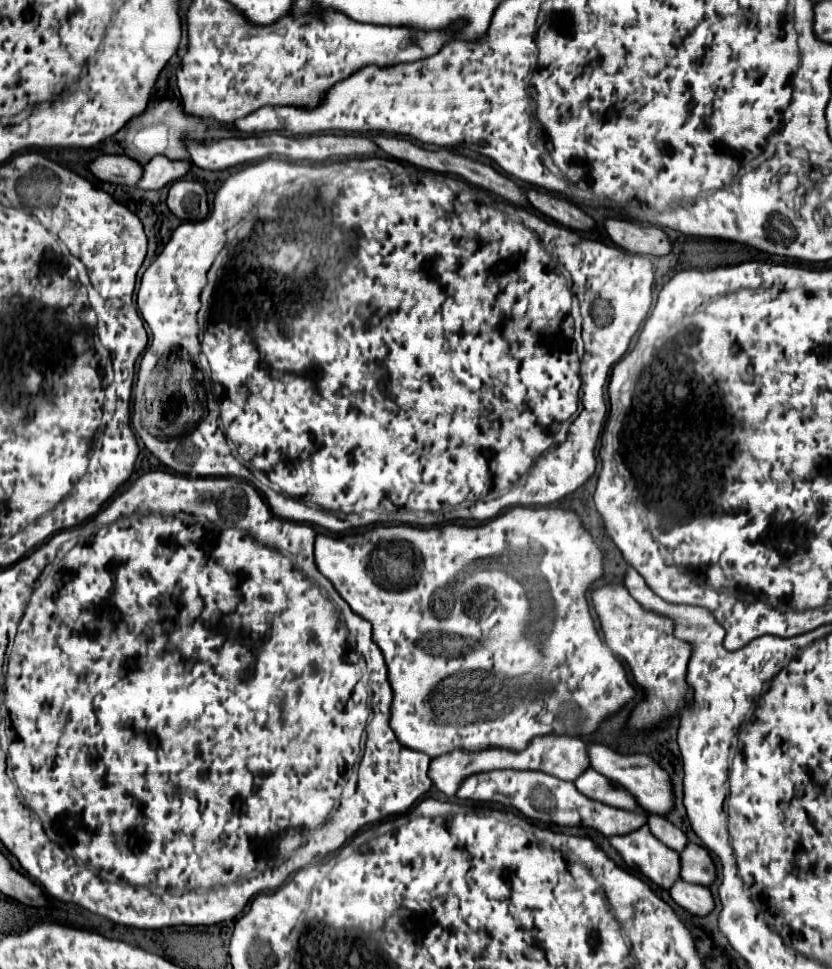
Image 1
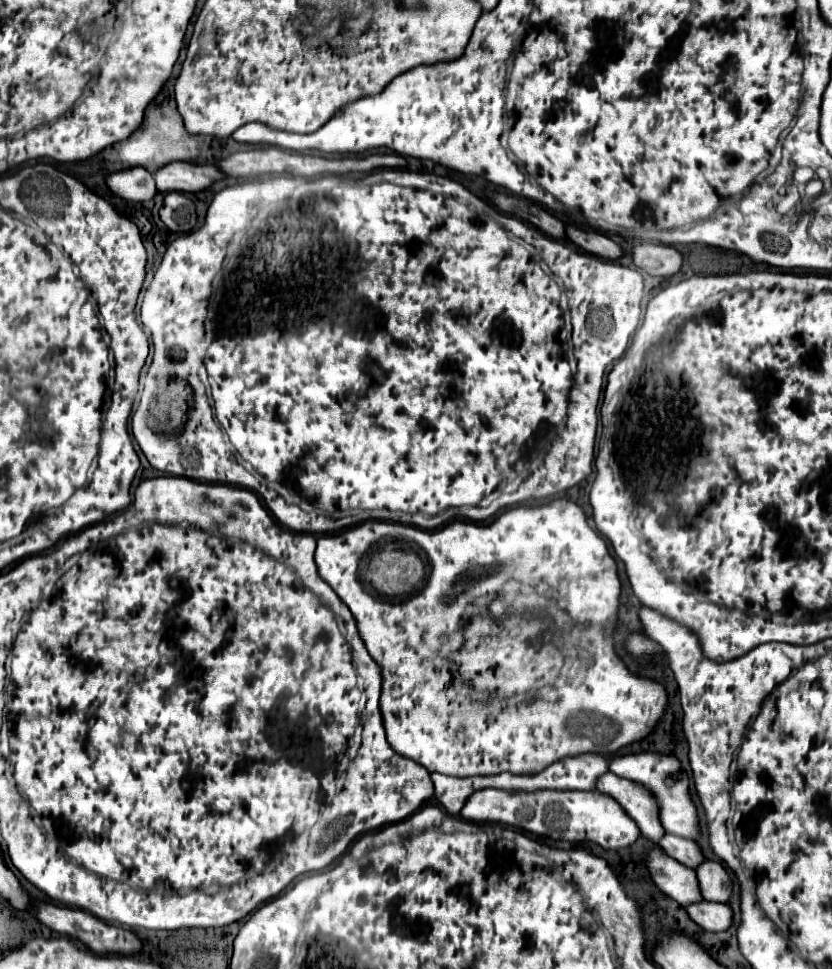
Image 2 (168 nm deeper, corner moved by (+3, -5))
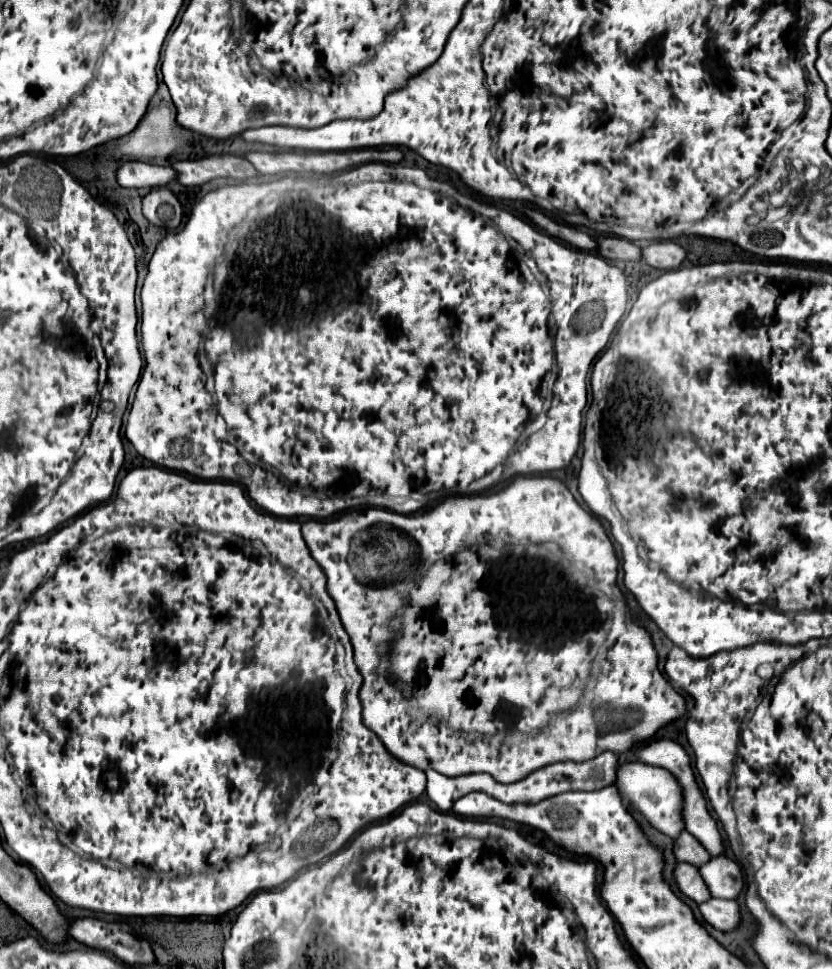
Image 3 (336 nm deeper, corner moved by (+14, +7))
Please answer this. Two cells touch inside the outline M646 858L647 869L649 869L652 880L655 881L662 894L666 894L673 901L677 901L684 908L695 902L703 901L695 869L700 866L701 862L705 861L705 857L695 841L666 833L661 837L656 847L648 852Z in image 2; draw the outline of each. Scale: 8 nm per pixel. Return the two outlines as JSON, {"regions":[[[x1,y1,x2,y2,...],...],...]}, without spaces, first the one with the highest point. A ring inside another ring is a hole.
{"regions":[[[666,833,656,847,661,848,672,859,682,863,685,867,691,867,691,869,697,869,697,866,705,861,702,850,692,839,684,839,684,837]],[[653,847,646,858,647,869,662,894,684,908,703,901,695,869,685,867,659,847]]]}

